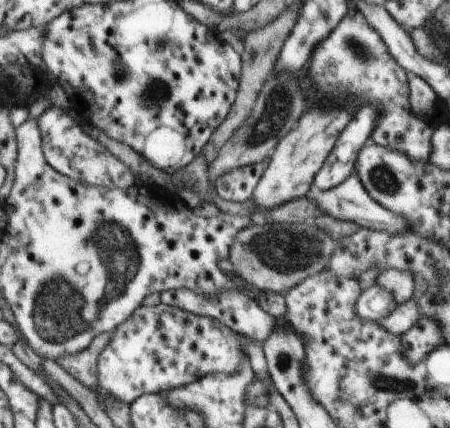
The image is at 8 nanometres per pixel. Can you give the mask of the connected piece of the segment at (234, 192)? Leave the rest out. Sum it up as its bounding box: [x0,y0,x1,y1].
[213,161,266,202]

